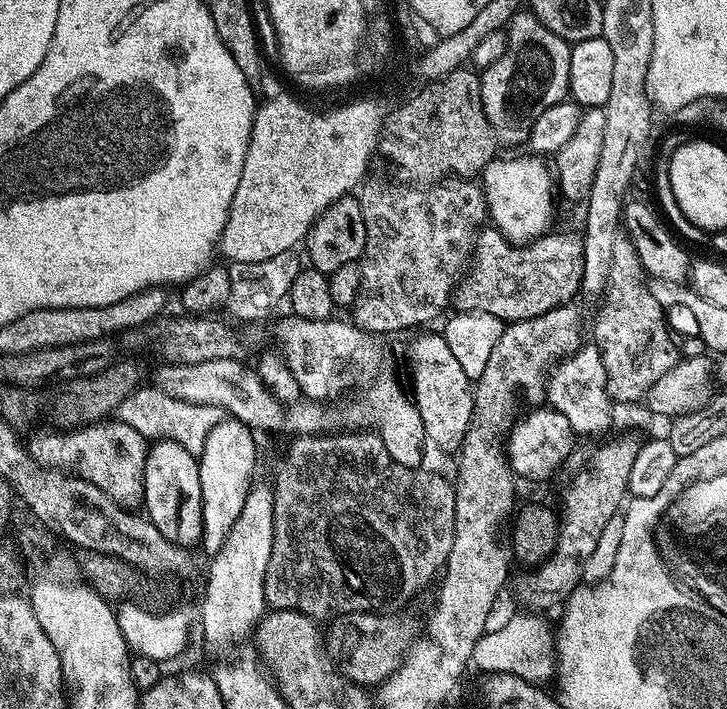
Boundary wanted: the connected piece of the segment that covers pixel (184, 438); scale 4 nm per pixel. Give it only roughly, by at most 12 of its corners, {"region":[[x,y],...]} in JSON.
{"region":[[137,388],[118,418],[149,441],[173,440],[199,458],[217,405]]}

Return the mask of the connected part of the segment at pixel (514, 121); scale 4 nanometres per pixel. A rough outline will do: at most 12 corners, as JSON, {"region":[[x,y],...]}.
{"region":[[531,10],[479,73],[489,129],[523,145],[565,103],[571,53]]}

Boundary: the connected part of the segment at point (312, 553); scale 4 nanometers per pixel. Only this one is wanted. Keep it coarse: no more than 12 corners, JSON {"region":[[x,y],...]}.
{"region":[[375,431],[297,435],[269,609],[396,612],[456,490]]}

